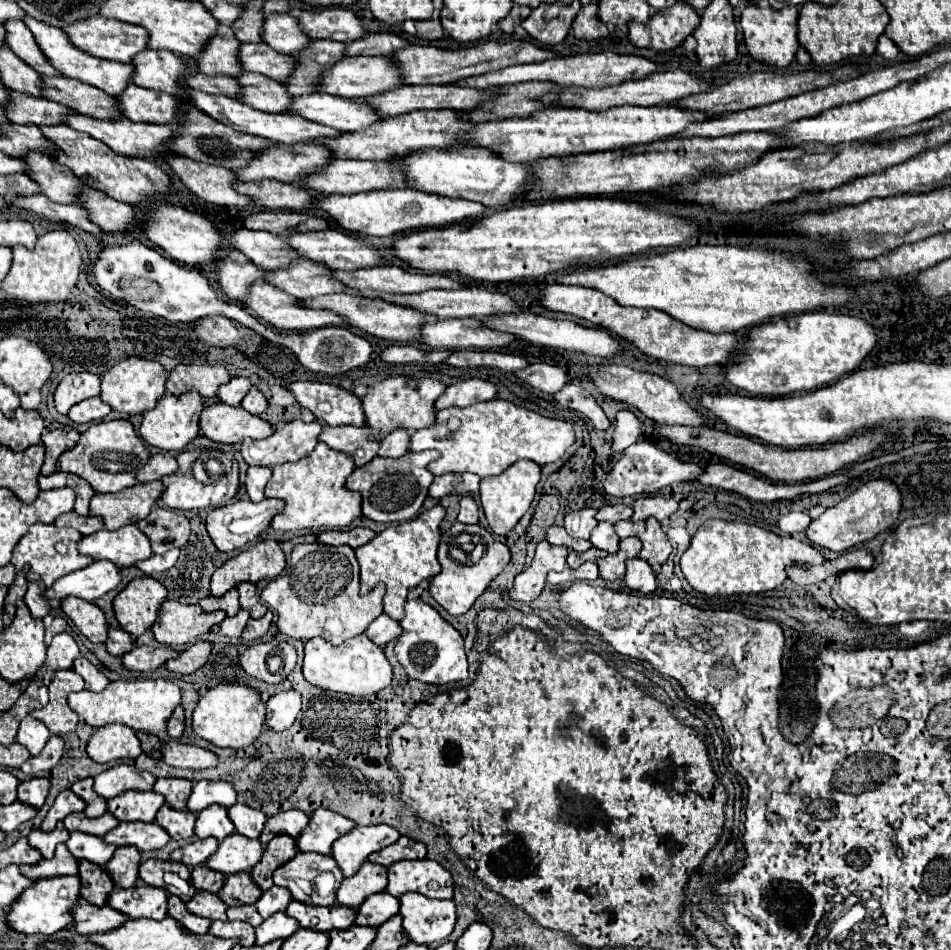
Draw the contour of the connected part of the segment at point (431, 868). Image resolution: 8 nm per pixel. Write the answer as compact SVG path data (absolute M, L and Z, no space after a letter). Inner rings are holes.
M397 861L387 867L387 875L389 883L385 887L385 893L393 897L401 897L407 891L421 893L429 899L453 897L451 875L437 861Z

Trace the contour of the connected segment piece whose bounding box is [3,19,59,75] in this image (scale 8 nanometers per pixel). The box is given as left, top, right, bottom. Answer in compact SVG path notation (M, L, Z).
M11 19L11 21L5 21L5 45L21 59L25 61L27 65L31 65L37 73L53 73L53 75L59 75L55 73L55 69L51 69L51 65L47 65L47 61L43 61L43 53L39 53L37 45L35 45L35 39L31 37L31 31L23 25L23 21L17 21L17 19Z

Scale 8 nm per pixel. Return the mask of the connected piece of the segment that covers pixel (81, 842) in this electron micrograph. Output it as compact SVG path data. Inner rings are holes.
M71 833L65 845L75 859L87 859L99 867L103 867L115 853L113 845L107 845L101 837L91 837L87 833Z

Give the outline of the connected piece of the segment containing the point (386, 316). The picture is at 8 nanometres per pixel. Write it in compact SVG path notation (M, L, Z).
M333 293L333 295L319 295L311 299L299 299L297 301L303 307L311 309L325 309L333 311L339 317L343 317L351 327L357 327L369 335L381 337L381 339L393 339L403 343L419 343L419 329L425 321L431 321L435 317L423 317L419 313L411 313L411 309L399 309L399 305L387 305L385 301L363 301L363 297L351 297L347 293Z

